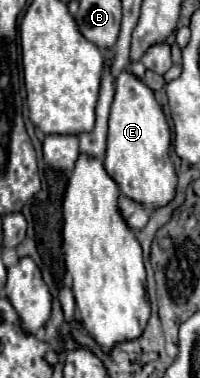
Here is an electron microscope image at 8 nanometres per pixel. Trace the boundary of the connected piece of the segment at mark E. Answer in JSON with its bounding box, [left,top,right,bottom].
[104,71,178,209]

